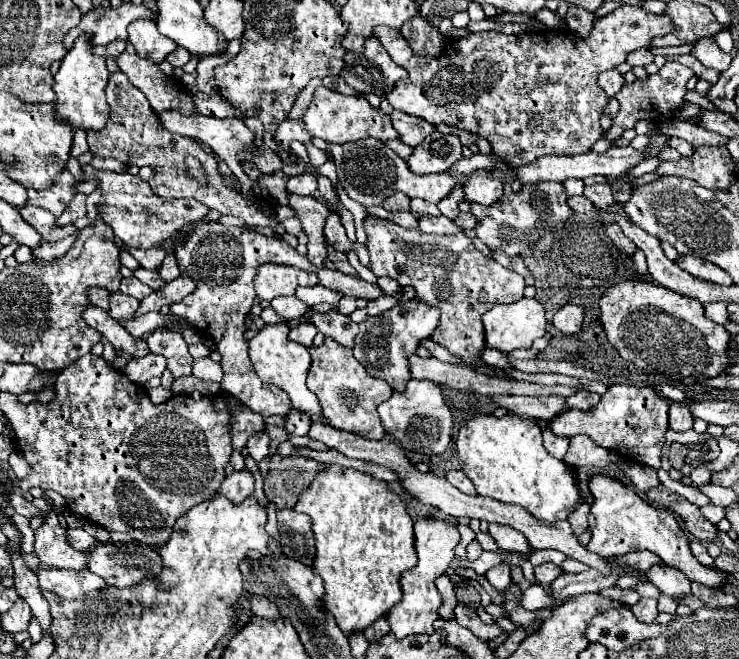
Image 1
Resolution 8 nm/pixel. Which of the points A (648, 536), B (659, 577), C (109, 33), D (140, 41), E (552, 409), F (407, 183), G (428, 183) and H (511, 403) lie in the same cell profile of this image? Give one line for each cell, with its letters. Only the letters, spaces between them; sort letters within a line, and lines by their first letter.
A
B
C
D
E H
F G

